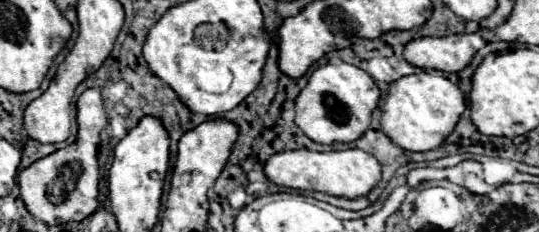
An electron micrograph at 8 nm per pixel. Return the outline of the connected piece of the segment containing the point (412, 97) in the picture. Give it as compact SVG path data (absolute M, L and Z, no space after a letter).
M421 71L417 75L401 77L393 83L393 91L389 93L383 105L383 131L403 147L405 151L431 151L443 145L443 141L455 129L461 113L465 111L465 95L461 89L451 83L443 75L431 75Z

